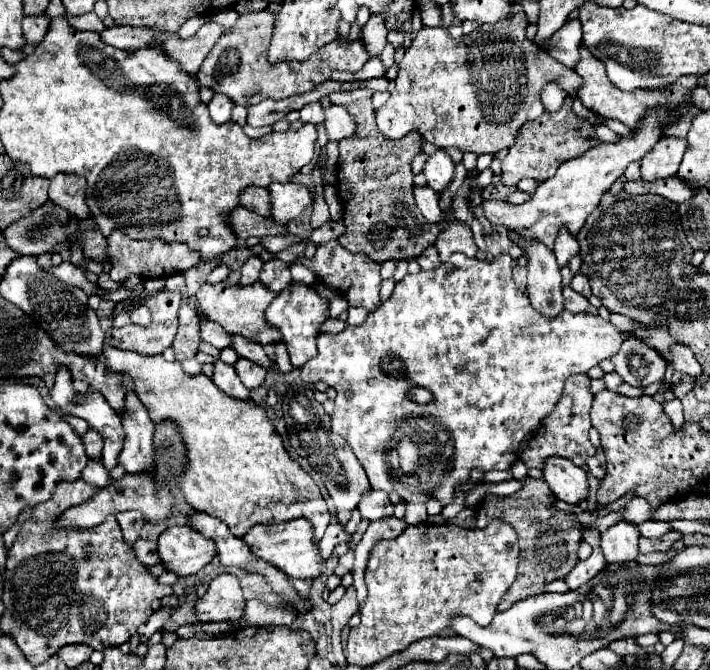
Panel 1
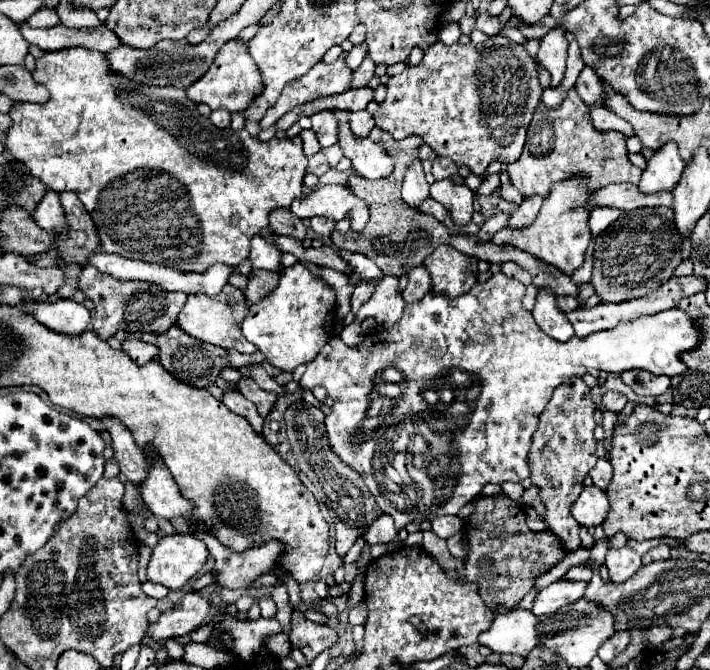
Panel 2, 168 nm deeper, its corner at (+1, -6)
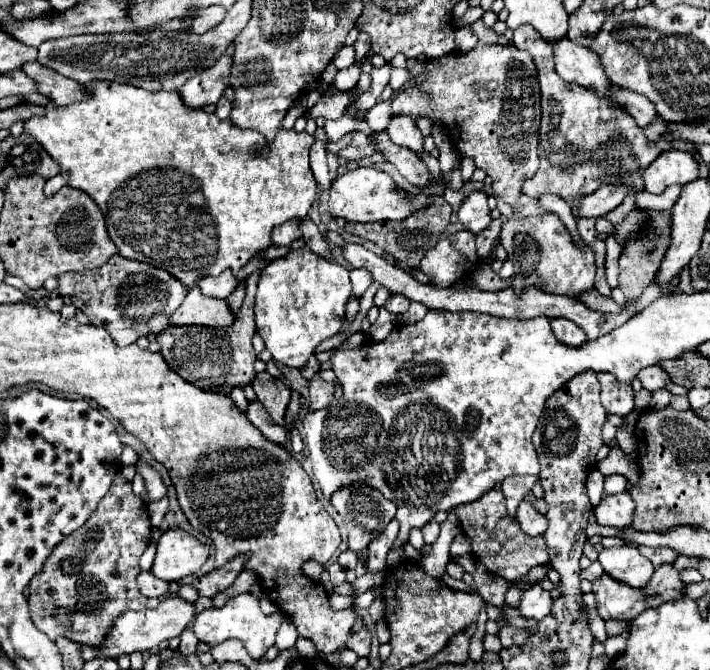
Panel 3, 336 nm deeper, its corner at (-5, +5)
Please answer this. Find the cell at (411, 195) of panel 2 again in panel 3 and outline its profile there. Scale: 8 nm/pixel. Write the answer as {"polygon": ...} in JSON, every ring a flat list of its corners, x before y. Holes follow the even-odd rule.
{"polygon":[[392,115,390,123,388,123,388,127,384,131,388,133,392,143,408,147,408,149,412,149,414,153,420,155,420,151,422,151,422,133,420,133,420,129,416,127,416,123,410,117]]}

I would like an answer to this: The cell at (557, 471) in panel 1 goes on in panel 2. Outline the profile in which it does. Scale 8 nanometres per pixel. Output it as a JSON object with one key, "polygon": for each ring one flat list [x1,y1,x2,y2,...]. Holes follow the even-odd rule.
{"polygon":[[584,486,576,504,572,504,572,516,584,526,598,526,608,512,608,498,598,486]]}

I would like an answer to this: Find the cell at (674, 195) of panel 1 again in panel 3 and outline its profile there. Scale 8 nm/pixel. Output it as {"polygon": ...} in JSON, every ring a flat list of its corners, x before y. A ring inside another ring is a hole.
{"polygon":[[602,185,594,193,584,195,578,203,574,203,572,215,574,217,592,217,592,219,604,217,612,209,616,209,624,201,624,195,628,195,628,193,630,193,630,189,622,187,622,185]]}

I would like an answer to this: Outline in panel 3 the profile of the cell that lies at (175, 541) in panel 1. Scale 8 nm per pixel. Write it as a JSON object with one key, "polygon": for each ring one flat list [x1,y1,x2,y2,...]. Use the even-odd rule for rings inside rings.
{"polygon":[[170,529,158,539,152,575,164,581,180,581,194,575,208,559,208,547,182,529]]}

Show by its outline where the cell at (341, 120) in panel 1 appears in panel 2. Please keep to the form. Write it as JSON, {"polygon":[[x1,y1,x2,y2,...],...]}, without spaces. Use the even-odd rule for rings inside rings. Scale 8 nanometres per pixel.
{"polygon":[[336,112,332,114,340,120,340,138,338,146,342,148,344,156,352,162,352,168,364,178,384,178,392,172,392,160,380,144,374,144,370,138,360,138,350,130,348,118,350,112]]}

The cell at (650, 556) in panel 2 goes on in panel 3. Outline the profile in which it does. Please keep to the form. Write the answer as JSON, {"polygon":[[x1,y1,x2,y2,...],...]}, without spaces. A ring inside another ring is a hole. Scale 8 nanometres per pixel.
{"polygon":[[638,547,642,551,642,555,646,555,654,567,660,567,664,563,674,563,678,559,678,553,674,549,668,547,658,547,658,549,650,549,650,547]]}

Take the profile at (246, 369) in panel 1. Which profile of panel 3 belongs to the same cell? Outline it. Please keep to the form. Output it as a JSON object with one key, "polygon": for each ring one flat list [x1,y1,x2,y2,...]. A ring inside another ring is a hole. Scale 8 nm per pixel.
{"polygon":[[260,373,254,379,252,389,256,391,258,401,264,405,264,409,274,419,274,423,284,425,284,413,286,413,286,407,290,401,290,389,282,381,272,379,266,373]]}

